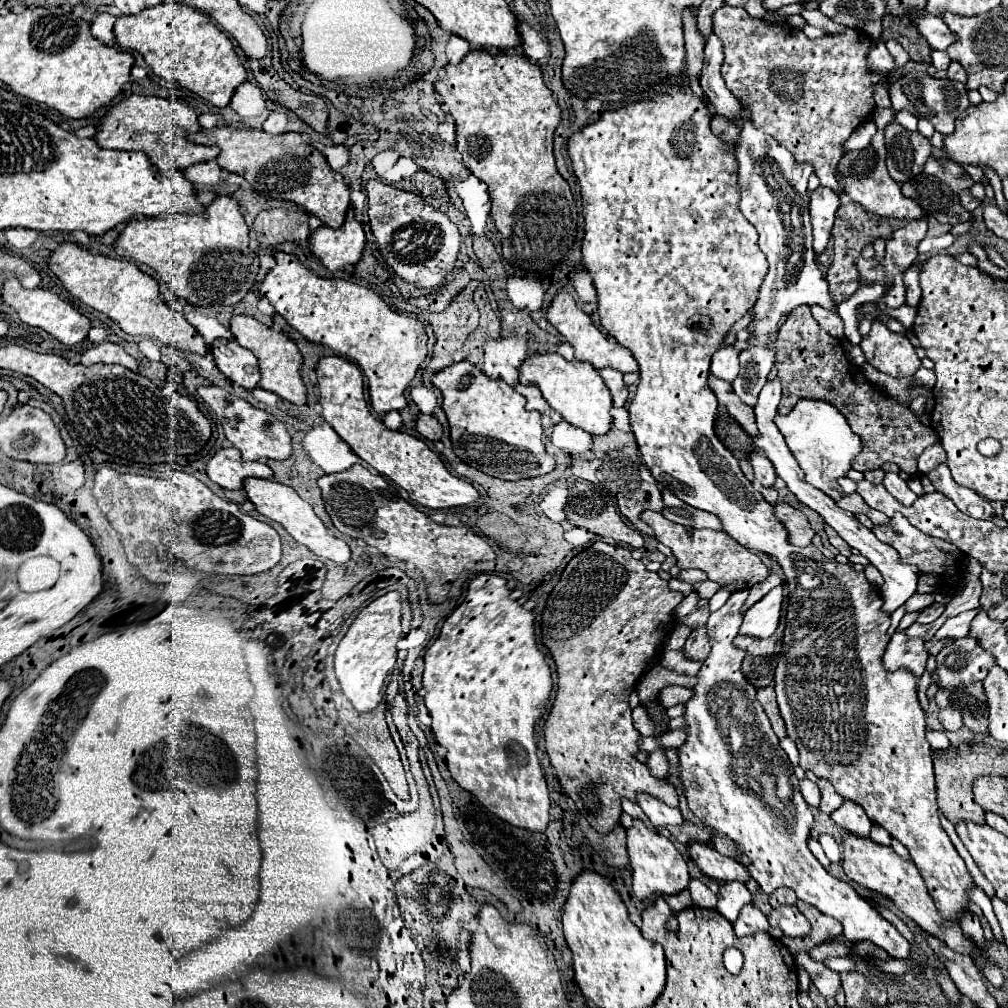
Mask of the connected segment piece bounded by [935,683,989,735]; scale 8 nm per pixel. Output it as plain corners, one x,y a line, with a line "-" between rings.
981,683
969,687
959,687
955,691
941,689
935,695
935,701
941,709
955,707
963,713
963,723
967,729
979,735
989,735
989,707
985,703
985,691

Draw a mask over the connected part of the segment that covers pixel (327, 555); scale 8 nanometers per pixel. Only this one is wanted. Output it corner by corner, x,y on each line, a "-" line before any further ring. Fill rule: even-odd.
255,477
245,479
243,487
245,487
245,491
247,491
249,501
253,501
255,509
257,509
261,515
265,515
265,517
269,517
269,519
281,523
281,525
293,535
295,541
303,543
303,545
305,545
307,549
311,549
317,557
321,557
321,559
331,559
331,561
335,561
335,563
345,563
345,561
349,561
349,557
351,557
349,545
347,545
343,539
335,537
335,535
323,525
323,521
315,515
313,507
311,507
309,503
305,503
305,501
295,493
293,487
283,485
283,483
277,483
277,481
273,481
273,479
255,479

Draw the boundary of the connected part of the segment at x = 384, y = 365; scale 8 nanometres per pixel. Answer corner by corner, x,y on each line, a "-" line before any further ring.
275,253
275,259
277,259
277,265
263,279
259,293
267,297
269,303
275,307
275,311
305,339
313,343
321,343
333,349
337,355
347,357
353,363
359,363
369,383
369,397
371,397
371,407
375,413
385,415
393,409
395,411
405,409
407,407
405,389
411,385
419,365
427,357
427,333
425,333
423,323
391,311
385,305
385,301
367,287
355,285
351,281
343,281
343,279
323,279
323,277
313,275
309,269
297,263
293,255

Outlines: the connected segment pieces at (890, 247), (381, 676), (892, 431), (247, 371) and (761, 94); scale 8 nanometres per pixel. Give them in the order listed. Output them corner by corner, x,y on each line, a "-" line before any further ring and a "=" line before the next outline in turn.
927,219
909,221
903,229
893,231
893,235
885,243
885,257
877,261
877,257
865,259
859,257
855,267
859,271
859,289
873,287
875,281
881,281
883,289
889,291
893,287
893,279
903,275
919,257
917,245
927,233
=
389,591
369,603
351,623
335,651
335,675
347,699
361,713
373,711
385,695
389,675
395,667
397,641
401,637
401,601
397,591
=
801,305
787,315
787,321
779,331
775,369
783,385
779,403
781,415
787,415
799,399
825,399
835,403
835,407
845,413
851,429
865,443
865,451
861,451
861,455
857,455
853,461
853,469
857,471
871,471
879,469
883,463
897,463
901,471
915,475
919,473
917,457
927,447
939,443
939,435
933,431
933,427
923,425
909,407
899,403
893,405
893,401
887,401
867,383
863,371
849,363
841,341
821,331
819,323
811,315
809,305
=
217,339
213,343
213,357
219,371
235,385
249,391
259,387
259,361
249,349
243,349
235,341
=
723,5
713,13
713,33
723,41
725,61
721,65
721,75
725,77
729,91
733,91
739,103
749,109
753,125
767,135
773,135
797,161
811,163
821,185
833,189
841,197
843,187
837,163
845,155
843,143
873,113
876,107
873,85
887,81
881,73
867,69
865,57
871,39
859,29
845,29
841,35
823,35
813,41
797,27
765,25
761,19
753,19
745,9
729,5

